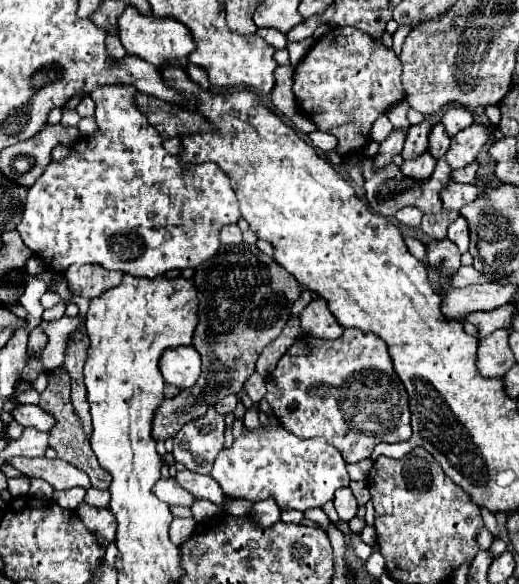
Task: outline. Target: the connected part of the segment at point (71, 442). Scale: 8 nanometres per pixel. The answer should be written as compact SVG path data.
M57 366L55 370L51 370L51 372L47 374L47 380L49 380L49 384L47 384L47 388L41 392L39 406L41 406L47 414L51 414L51 416L55 418L55 426L53 426L51 432L49 432L49 446L59 452L59 458L71 462L75 468L79 468L79 470L85 472L85 474L91 478L93 488L107 490L112 478L109 473L105 472L105 470L99 466L99 462L97 462L97 458L95 458L95 454L93 454L93 450L91 450L91 446L89 446L87 432L85 432L85 428L81 426L81 420L79 420L77 414L75 414L75 408L73 408L73 404L71 404L71 384L69 384L71 378L69 378L65 366Z

